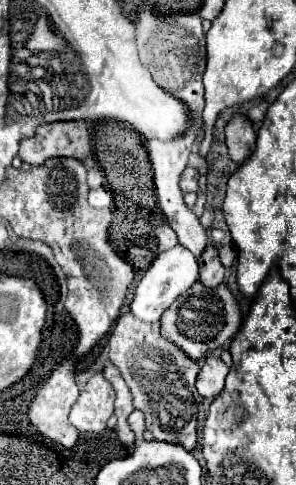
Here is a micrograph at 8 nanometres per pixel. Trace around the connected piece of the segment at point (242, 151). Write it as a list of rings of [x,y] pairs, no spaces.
[[[233,116],[225,128],[225,142],[229,148],[229,158],[235,164],[243,164],[255,150],[257,134],[245,116]]]

